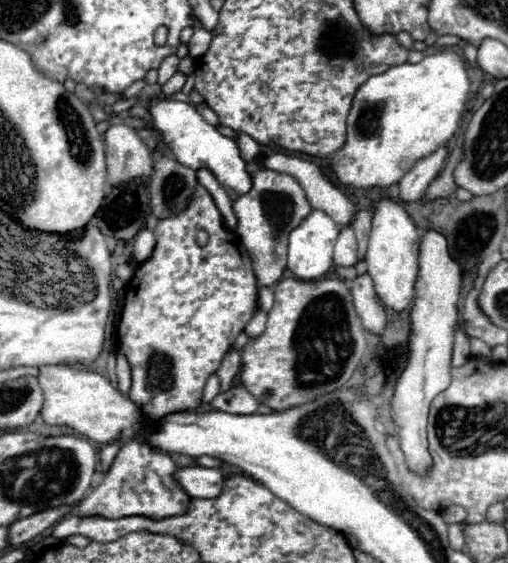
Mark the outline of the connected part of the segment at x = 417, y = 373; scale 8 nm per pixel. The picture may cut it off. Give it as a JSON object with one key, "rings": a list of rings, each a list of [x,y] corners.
{"rings":[[[427,231],[419,249],[419,279],[417,295],[411,309],[411,337],[409,337],[409,363],[397,381],[393,395],[393,421],[401,439],[407,465],[415,473],[425,473],[431,467],[427,451],[427,413],[435,395],[445,391],[451,383],[451,351],[455,323],[459,321],[457,301],[461,289],[461,269],[447,253],[447,241],[437,231]]]}

